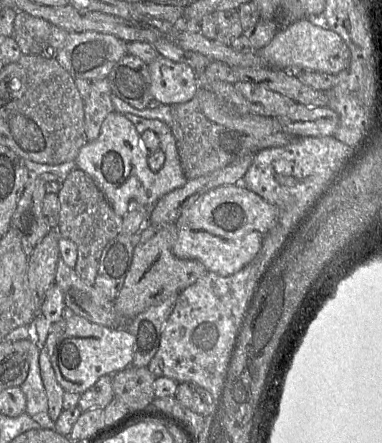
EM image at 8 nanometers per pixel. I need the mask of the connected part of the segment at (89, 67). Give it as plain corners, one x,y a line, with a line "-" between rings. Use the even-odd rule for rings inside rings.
86,31
67,33
64,43
55,52
55,58
74,79
93,82
107,78
114,65
127,54
127,42
110,34

